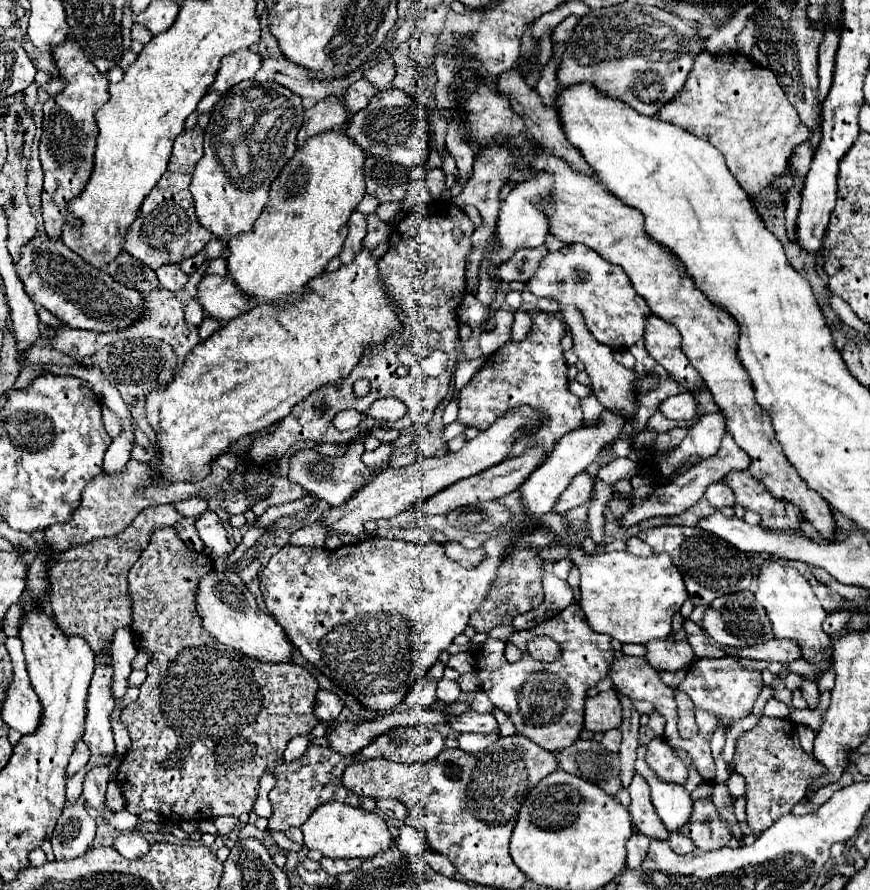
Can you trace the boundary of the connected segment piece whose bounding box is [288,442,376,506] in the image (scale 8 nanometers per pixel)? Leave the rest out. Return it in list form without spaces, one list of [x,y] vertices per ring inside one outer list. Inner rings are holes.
[[[358,442],[350,444],[344,456],[338,458],[324,458],[318,456],[316,450],[300,450],[296,454],[290,456],[290,474],[288,478],[298,482],[304,490],[314,492],[320,500],[326,500],[330,506],[340,506],[342,502],[346,502],[352,492],[358,492],[360,488],[366,486],[366,482],[374,480],[374,468],[368,468],[366,464],[362,464],[360,456],[358,456]]]

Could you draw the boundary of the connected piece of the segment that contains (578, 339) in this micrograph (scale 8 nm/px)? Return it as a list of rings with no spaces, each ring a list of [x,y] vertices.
[[[560,306],[560,318],[570,328],[570,334],[572,334],[572,340],[574,340],[572,352],[584,362],[586,372],[592,378],[592,390],[594,390],[594,396],[598,398],[598,402],[604,408],[608,408],[616,414],[628,414],[628,418],[634,420],[634,414],[636,414],[638,406],[636,406],[636,400],[634,400],[632,380],[636,380],[636,372],[618,364],[612,356],[612,350],[608,350],[608,346],[604,346],[602,342],[596,342],[596,338],[592,338],[592,334],[588,334],[588,328],[584,326],[584,316],[580,314],[580,310],[576,310],[576,306]]]

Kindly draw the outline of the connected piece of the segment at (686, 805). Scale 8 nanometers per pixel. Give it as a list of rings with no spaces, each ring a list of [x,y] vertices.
[[[636,760],[636,772],[642,774],[652,788],[652,804],[664,826],[674,832],[688,824],[692,814],[690,792],[682,784],[668,784],[658,780],[644,760]]]

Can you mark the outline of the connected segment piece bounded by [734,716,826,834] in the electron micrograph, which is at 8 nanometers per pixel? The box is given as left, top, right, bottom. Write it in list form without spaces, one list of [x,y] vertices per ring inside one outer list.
[[[762,718],[756,728],[738,738],[734,754],[736,772],[746,778],[746,814],[754,834],[764,832],[774,820],[792,810],[792,806],[810,790],[810,784],[826,774],[824,766],[814,762],[800,746],[796,724],[790,720]]]

